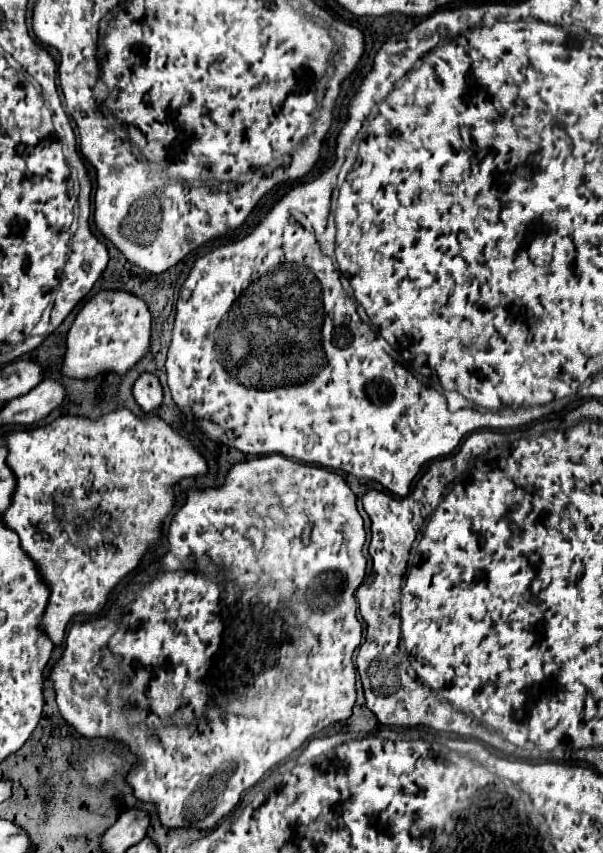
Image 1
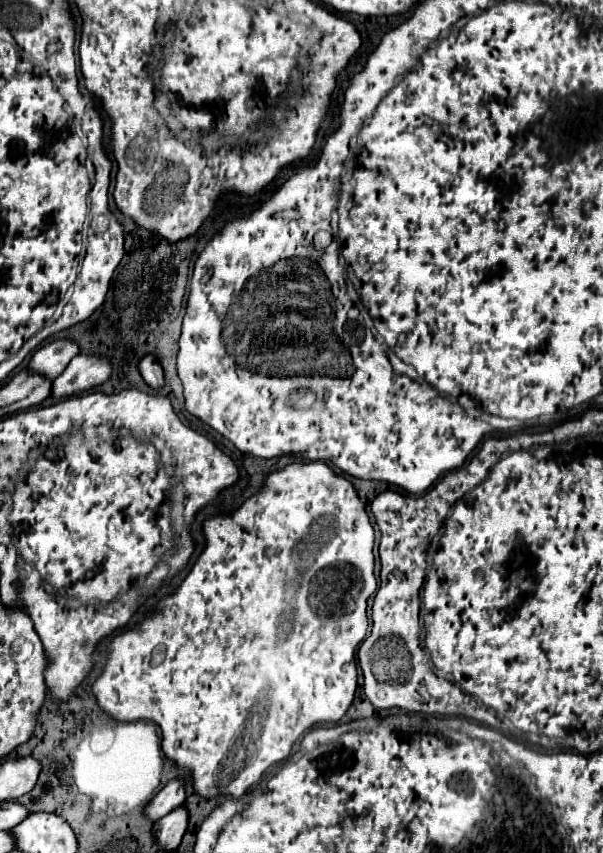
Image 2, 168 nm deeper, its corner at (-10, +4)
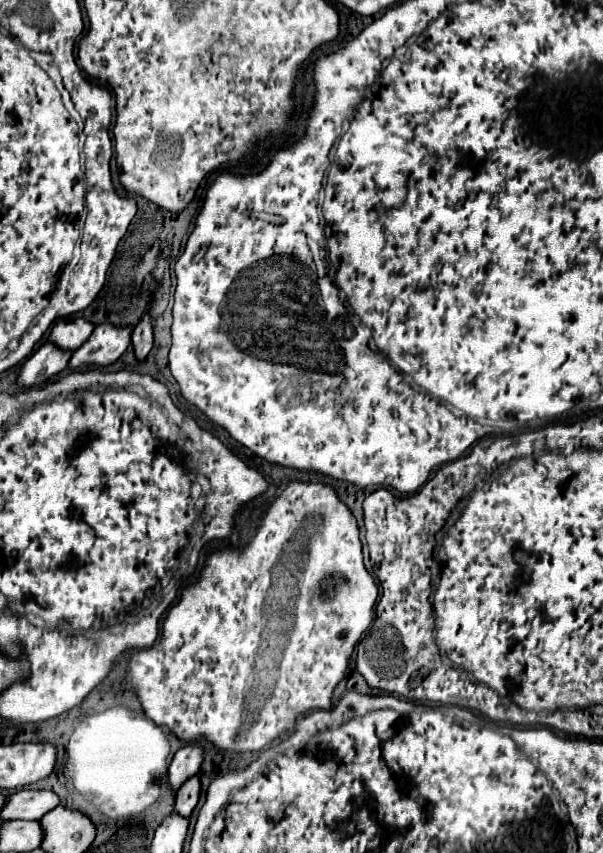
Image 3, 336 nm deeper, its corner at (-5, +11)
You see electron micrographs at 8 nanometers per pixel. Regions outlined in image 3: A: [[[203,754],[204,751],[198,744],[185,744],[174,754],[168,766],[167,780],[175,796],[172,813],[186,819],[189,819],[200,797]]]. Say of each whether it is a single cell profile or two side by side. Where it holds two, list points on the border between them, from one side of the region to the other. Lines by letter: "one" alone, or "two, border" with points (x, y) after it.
A: two, border (199, 774), (192, 775), (175, 793)

